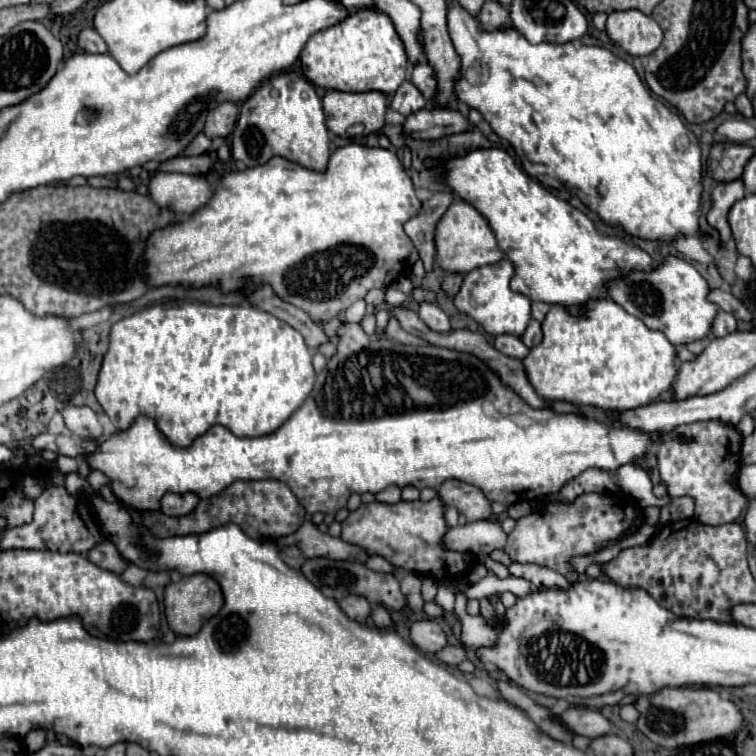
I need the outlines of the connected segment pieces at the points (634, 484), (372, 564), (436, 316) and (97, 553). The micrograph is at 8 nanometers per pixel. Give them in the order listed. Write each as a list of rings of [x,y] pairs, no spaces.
[[[639,463],[621,467],[617,471],[617,475],[615,475],[615,483],[617,483],[617,487],[621,491],[629,493],[639,507],[662,507],[671,500],[669,495],[662,498],[657,498],[653,495],[653,483],[651,483],[647,471]]]
[[[371,555],[365,565],[367,565],[369,569],[381,571],[381,573],[391,573],[391,575],[397,575],[397,573],[399,573],[399,567],[391,565],[387,559],[383,559],[383,557],[379,557],[379,555]]]
[[[423,301],[423,303],[419,303],[419,313],[421,313],[421,319],[427,323],[427,327],[431,327],[433,331],[439,331],[439,333],[451,331],[449,317],[445,315],[445,311],[439,305]]]
[[[101,541],[93,549],[89,549],[87,559],[91,563],[95,563],[97,567],[113,571],[113,573],[121,573],[125,569],[125,565],[127,565],[127,561],[119,555],[117,547],[111,541]]]

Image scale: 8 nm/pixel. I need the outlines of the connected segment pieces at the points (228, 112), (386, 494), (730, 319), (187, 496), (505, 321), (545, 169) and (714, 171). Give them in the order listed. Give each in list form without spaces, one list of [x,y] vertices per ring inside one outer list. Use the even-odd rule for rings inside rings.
[[[233,103],[217,105],[213,111],[209,111],[203,133],[209,135],[209,139],[229,137],[235,123],[237,123],[237,113],[239,113],[239,107],[233,105]],[[233,109],[235,109],[235,113],[233,113]]]
[[[387,487],[385,491],[377,493],[375,497],[377,497],[377,501],[383,501],[383,503],[397,503],[401,499],[401,489],[399,487]]]
[[[719,311],[717,313],[717,319],[713,323],[713,337],[725,337],[729,333],[733,333],[737,327],[735,327],[735,317],[725,313],[725,311]]]
[[[167,493],[161,499],[161,511],[169,517],[181,517],[181,515],[189,515],[189,511],[193,511],[193,507],[197,507],[199,497],[193,493]]]
[[[501,259],[493,265],[485,265],[467,273],[461,291],[455,295],[455,307],[471,315],[491,335],[509,333],[509,335],[521,337],[531,319],[531,301],[525,295],[509,289],[509,281],[513,273],[515,273],[515,267],[509,259]]]
[[[449,1],[449,35],[453,39],[455,51],[461,55],[461,79],[455,85],[455,95],[459,97],[459,101],[463,101],[465,105],[477,109],[485,121],[491,125],[491,129],[505,141],[511,143],[511,147],[515,149],[517,157],[521,159],[521,167],[535,179],[539,179],[545,187],[551,189],[563,189],[563,191],[571,191],[575,193],[589,211],[597,213],[599,219],[607,225],[619,225],[623,227],[623,231],[627,235],[633,237],[641,237],[641,239],[649,239],[649,241],[665,241],[671,243],[677,237],[685,237],[685,235],[693,235],[699,237],[699,207],[701,207],[701,195],[703,195],[703,183],[701,183],[701,149],[699,149],[699,141],[697,137],[689,131],[691,137],[691,145],[685,151],[679,151],[675,147],[675,139],[679,135],[687,133],[687,127],[683,125],[683,121],[679,119],[677,113],[669,111],[661,101],[657,101],[649,89],[643,85],[643,81],[639,79],[637,71],[633,69],[633,65],[629,65],[627,61],[615,57],[609,49],[603,47],[587,47],[581,45],[579,47],[575,43],[565,43],[565,45],[557,45],[557,43],[539,43],[533,45],[529,43],[519,31],[515,29],[497,29],[497,31],[483,31],[481,23],[471,17],[465,9],[461,9],[455,1]]]
[[[717,143],[713,145],[707,161],[709,175],[715,181],[733,181],[741,177],[745,163],[753,157],[755,149],[749,145],[735,145],[735,143]]]

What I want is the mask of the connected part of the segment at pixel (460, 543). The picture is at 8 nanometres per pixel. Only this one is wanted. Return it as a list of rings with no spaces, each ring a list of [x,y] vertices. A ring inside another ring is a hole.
[[[475,521],[475,523],[465,523],[449,529],[443,535],[441,543],[445,549],[453,549],[461,553],[469,551],[483,557],[487,563],[487,569],[495,571],[497,577],[507,577],[509,571],[489,559],[493,549],[505,547],[505,539],[507,539],[507,533],[501,529],[499,521]]]

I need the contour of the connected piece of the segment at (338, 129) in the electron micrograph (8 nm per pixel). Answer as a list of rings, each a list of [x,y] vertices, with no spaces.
[[[327,91],[323,95],[323,111],[327,129],[335,135],[345,135],[349,125],[365,125],[365,135],[381,131],[385,125],[385,95],[379,91],[345,93]]]

